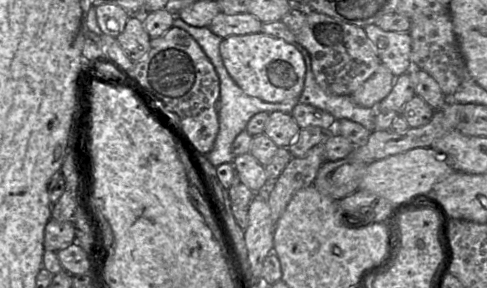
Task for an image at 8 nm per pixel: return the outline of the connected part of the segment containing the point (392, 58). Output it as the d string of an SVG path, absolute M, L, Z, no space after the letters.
M375 24L366 25L363 29L375 46L375 52L381 63L395 77L399 77L413 68L409 33L384 31Z

